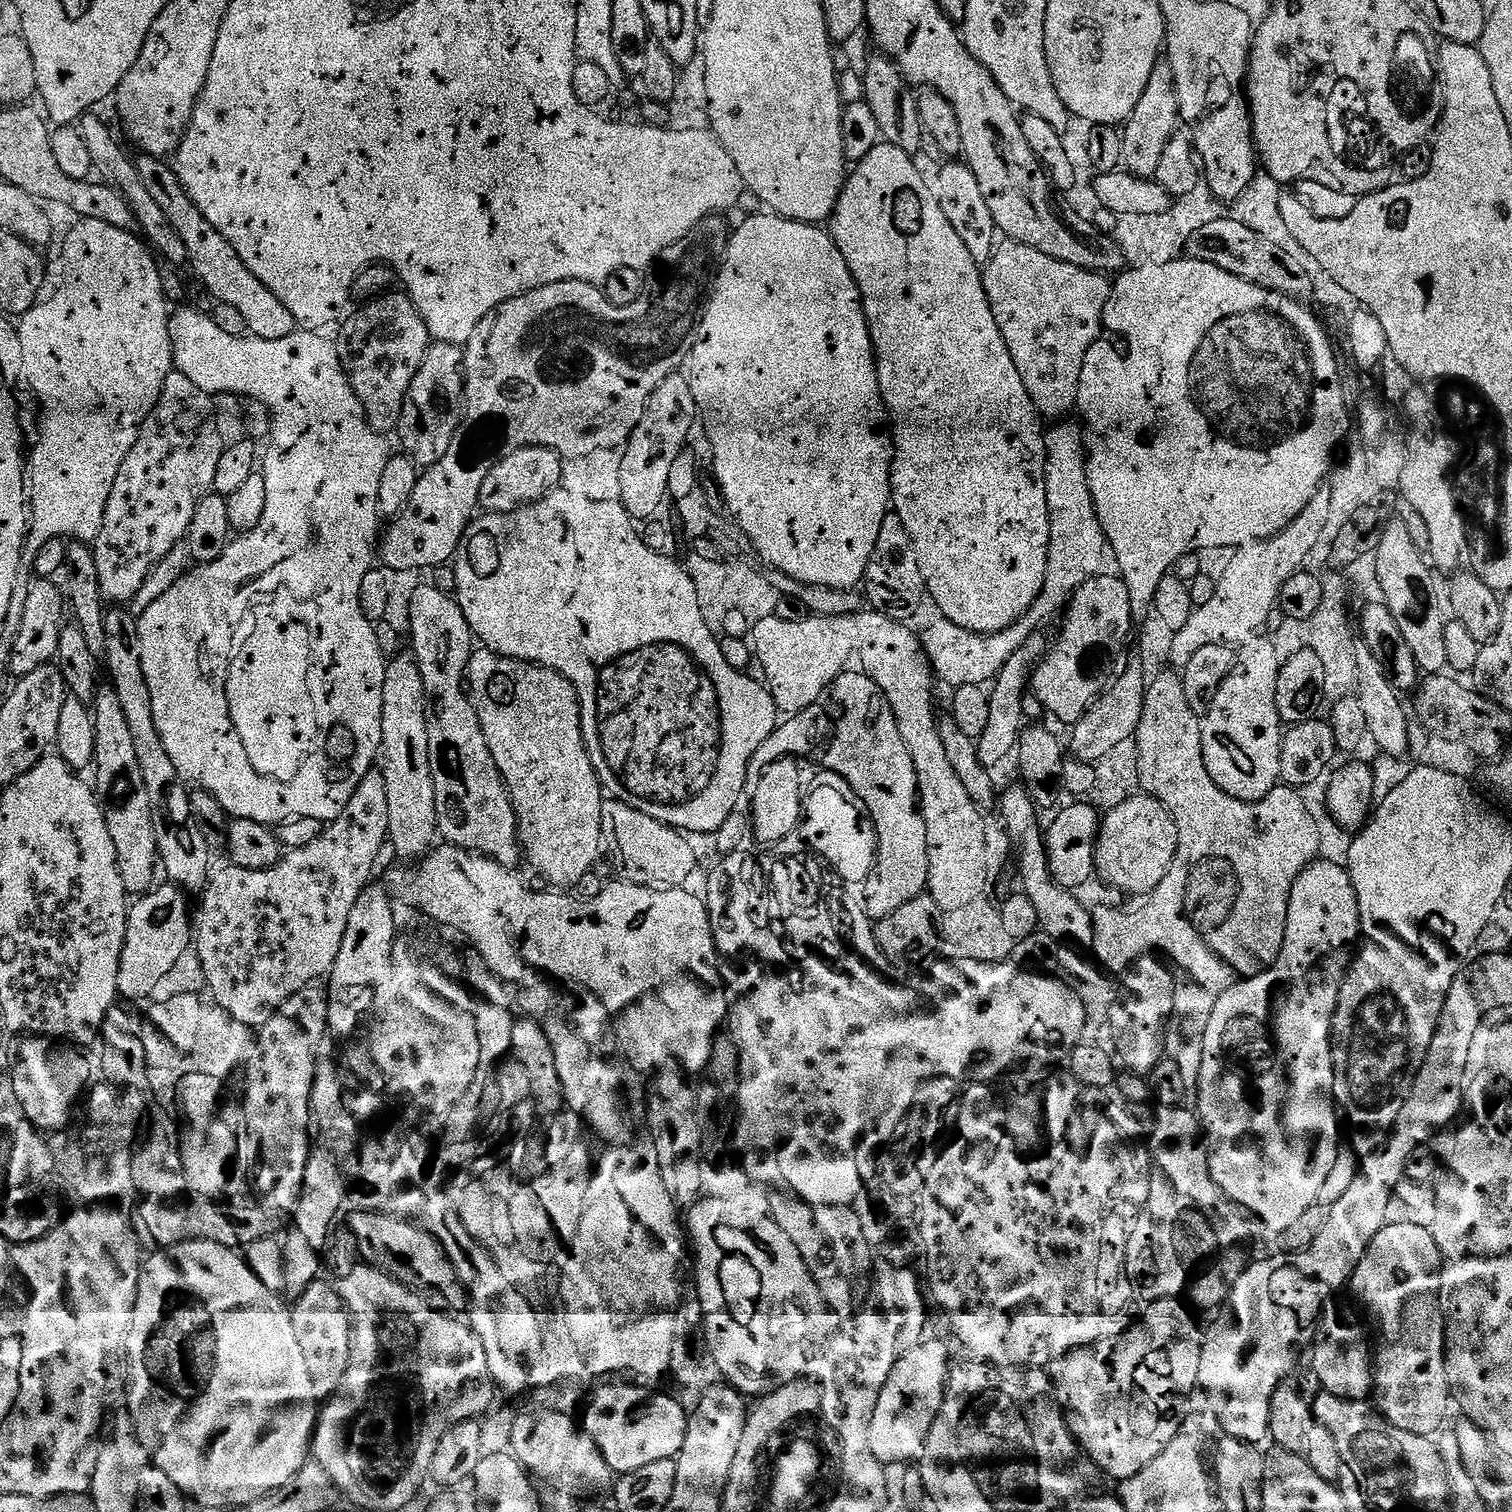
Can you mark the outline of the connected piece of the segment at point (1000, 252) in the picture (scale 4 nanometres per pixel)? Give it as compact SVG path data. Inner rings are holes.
M1008 238L1005 241L1004 245L1001 243L993 251L992 259L983 269L984 288L992 303L992 309L995 310L996 319L1000 322L1008 349L1041 417L1067 417L1064 415L1071 408L1073 411L1077 407L1082 366L1086 362L1086 354L1092 349L1103 329L1104 311L1112 297L1112 284L1107 275L1078 268L1075 264L1067 264L1065 260L1055 260L1047 252L1029 244L1021 244L1018 240Z

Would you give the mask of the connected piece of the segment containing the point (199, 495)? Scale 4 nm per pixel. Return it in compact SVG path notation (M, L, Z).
M173 370L162 386L158 402L140 427L140 437L134 442L126 462L122 462L118 478L114 478L114 490L110 490L110 502L106 502L104 524L94 538L98 578L103 595L109 601L135 601L152 570L168 559L174 546L185 543L200 500L216 486L218 462L222 462L226 447L220 427L222 424L216 417L213 397L203 392L186 374Z

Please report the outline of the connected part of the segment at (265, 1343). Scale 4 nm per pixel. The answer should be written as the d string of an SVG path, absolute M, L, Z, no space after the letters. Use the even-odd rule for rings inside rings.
M188 1240L185 1244L175 1244L173 1248L156 1250L143 1265L134 1306L134 1326L130 1326L126 1401L136 1418L136 1428L144 1447L154 1454L155 1467L166 1470L166 1474L170 1474L170 1478L174 1478L177 1486L184 1491L185 1497L193 1501L196 1499L208 1508L235 1510L238 1506L254 1502L267 1492L286 1486L286 1482L290 1482L300 1473L302 1466L309 1463L314 1437L318 1432L318 1389L311 1377L306 1354L302 1354L302 1342L298 1342L298 1334L294 1334L289 1305L284 1305L279 1298L275 1291L268 1289L255 1276L247 1259L237 1249L227 1248L213 1240Z

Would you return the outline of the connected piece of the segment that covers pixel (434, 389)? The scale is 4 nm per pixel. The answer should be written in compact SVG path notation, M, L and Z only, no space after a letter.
M437 340L429 343L428 353L410 382L410 390L404 399L398 433L404 439L403 451L413 456L420 466L437 464L450 450L454 434L460 428L464 410L464 351L461 345Z

